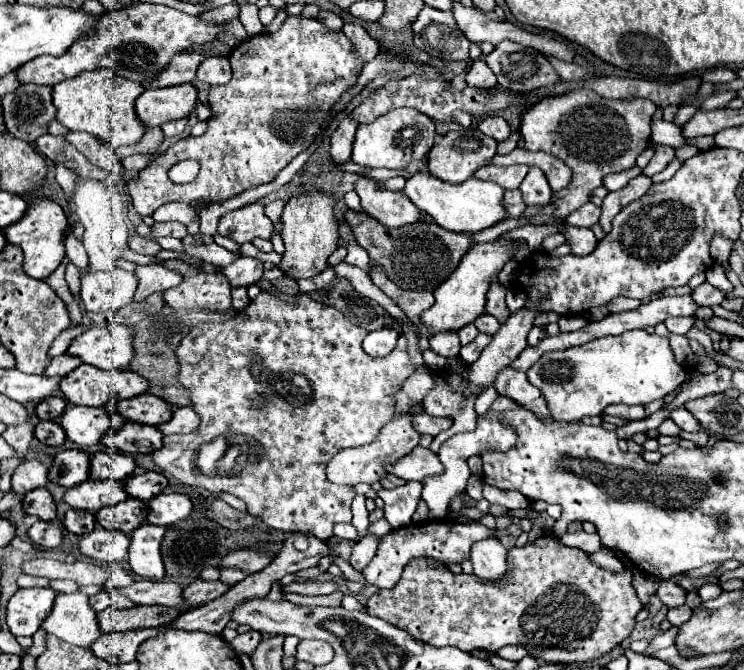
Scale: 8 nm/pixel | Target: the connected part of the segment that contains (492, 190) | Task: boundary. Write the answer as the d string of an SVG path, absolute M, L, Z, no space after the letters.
M418 172L406 182L406 188L402 190L402 194L408 196L422 212L432 216L438 226L444 226L446 230L452 230L452 232L474 234L488 226L494 226L504 218L504 208L502 208L504 190L494 182L478 180L474 176L462 184L450 184L428 172Z

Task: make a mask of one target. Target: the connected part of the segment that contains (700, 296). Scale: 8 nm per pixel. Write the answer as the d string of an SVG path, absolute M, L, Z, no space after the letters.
M704 282L694 290L692 298L696 298L696 302L700 302L700 306L714 306L714 304L722 304L728 296L720 288L714 288L712 284Z

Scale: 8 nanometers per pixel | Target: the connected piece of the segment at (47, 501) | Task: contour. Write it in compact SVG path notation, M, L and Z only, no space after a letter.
M36 488L24 496L22 508L26 514L36 514L38 518L52 522L56 520L56 502L46 488Z

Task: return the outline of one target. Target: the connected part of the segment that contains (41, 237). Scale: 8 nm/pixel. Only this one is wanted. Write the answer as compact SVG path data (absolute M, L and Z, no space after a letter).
M36 198L30 204L28 214L16 226L8 226L8 230L4 230L6 240L24 250L24 272L30 278L48 278L56 270L56 266L66 256L64 248L66 234L68 234L68 218L64 210L56 202L46 198Z

